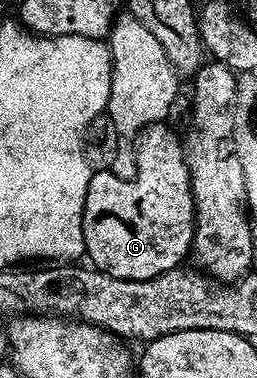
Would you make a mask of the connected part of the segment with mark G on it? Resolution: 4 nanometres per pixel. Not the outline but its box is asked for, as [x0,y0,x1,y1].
[83,123,195,281]

